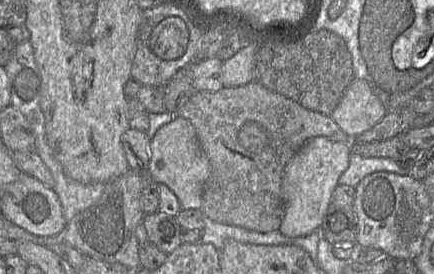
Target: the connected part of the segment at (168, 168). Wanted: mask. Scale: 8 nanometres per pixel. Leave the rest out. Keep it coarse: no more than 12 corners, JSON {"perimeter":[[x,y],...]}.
{"perimeter":[[187,119],[150,139],[147,178],[199,209],[210,163]]}

